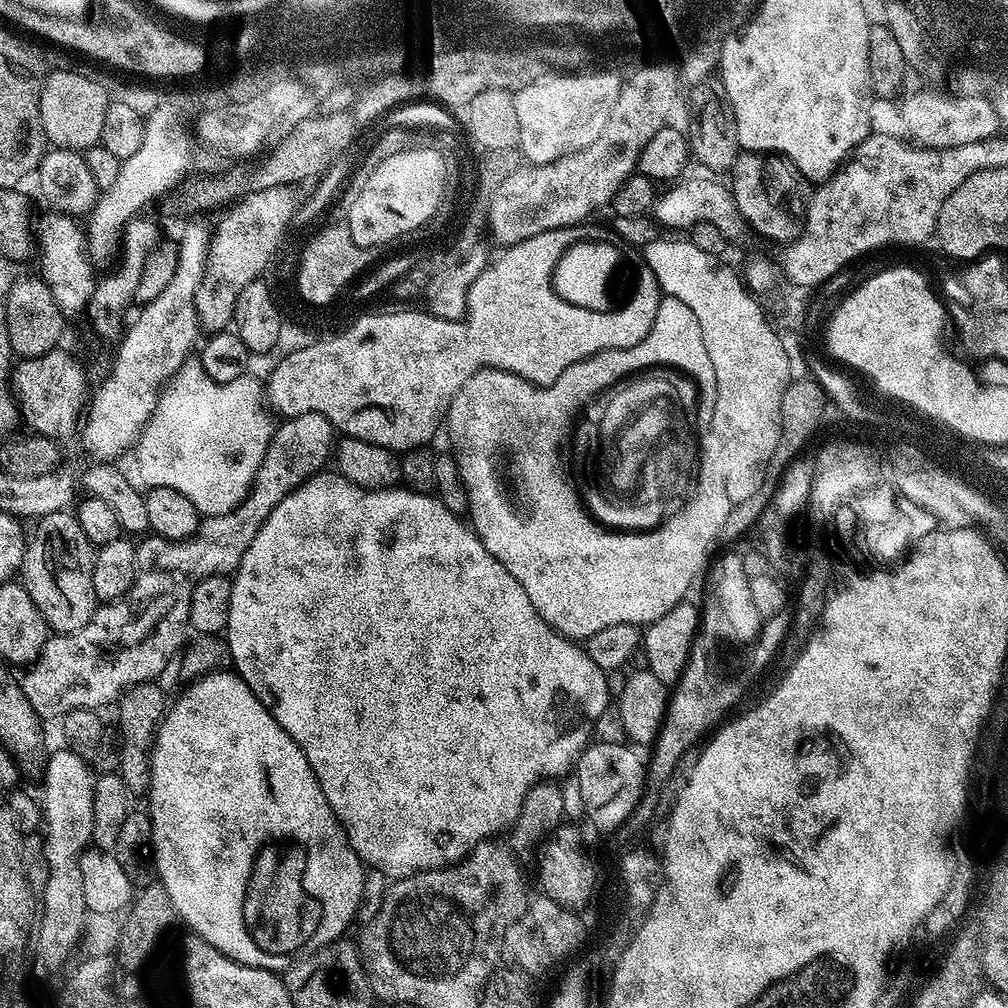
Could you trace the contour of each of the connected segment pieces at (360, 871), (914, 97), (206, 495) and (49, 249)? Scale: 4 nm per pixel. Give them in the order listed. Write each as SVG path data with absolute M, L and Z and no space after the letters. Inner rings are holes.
M225 670L201 676L185 688L188 689L173 704L171 701L152 741L146 811L152 819L150 852L152 848L151 863L154 865L155 875L156 872L160 875L157 876L158 883L165 887L166 894L170 894L170 902L174 902L177 917L181 921L185 920L192 927L189 929L210 942L210 946L246 966L287 970L296 961L313 956L318 949L341 939L347 933L344 931L353 927L362 896L365 865L360 863L358 854L354 854L344 827L338 822L334 810L330 810L330 802L326 802L326 794L322 794L322 786L310 762L306 762L306 754L302 754L298 742L294 742L294 738L290 738L290 734L286 734L282 726L278 726L270 710L262 706L246 681L237 676L235 671Z
M904 91L891 100L874 98L870 106L870 120L872 132L890 134L907 142L915 141L919 147L932 149L952 149L984 141L999 133L994 129L994 112L986 102L974 98L966 98L962 102L936 100L921 91Z
M198 360L185 361L161 389L156 408L129 455L131 461L123 463L120 470L126 482L139 492L166 486L185 495L203 517L229 513L252 489L276 429L273 417L275 415L269 408L262 380L245 374L231 382L218 383L207 375Z
M49 214L38 226L38 260L40 256L40 276L50 286L54 302L62 310L65 319L72 320L87 313L90 298L96 289L96 273L88 259L86 236L73 217L63 214Z

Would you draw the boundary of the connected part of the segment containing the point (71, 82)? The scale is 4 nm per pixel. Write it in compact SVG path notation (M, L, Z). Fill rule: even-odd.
M52 72L43 77L40 85L40 113L42 114L42 126L44 127L44 139L53 149L68 148L70 151L76 151L83 153L85 148L89 148L91 144L97 143L102 132L102 118L105 117L105 108L108 105L110 99L109 93L104 93L104 88L96 80L91 80L88 76L83 76L80 72Z

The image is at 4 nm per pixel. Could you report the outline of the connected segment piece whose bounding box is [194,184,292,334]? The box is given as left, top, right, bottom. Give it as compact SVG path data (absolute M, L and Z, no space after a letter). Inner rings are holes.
M281 185L267 187L245 193L242 200L246 206L241 214L228 214L217 222L216 229L211 229L204 273L194 294L197 322L205 333L223 332L233 323L238 294L242 294L248 282L259 278L261 265L268 264L269 253L274 240L280 237L280 229L286 231L290 228L286 202L292 195L291 191Z

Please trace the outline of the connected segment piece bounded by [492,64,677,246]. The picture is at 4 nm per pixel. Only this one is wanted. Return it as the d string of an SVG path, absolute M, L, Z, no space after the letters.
M649 64L637 67L635 71L629 80L625 79L621 83L618 102L614 102L614 110L610 110L610 118L606 118L602 134L597 140L590 142L590 146L565 156L558 165L549 165L548 168L542 169L532 168L531 171L522 171L512 176L512 190L502 196L504 200L508 200L508 206L502 204L500 210L494 210L492 206L492 227L499 236L500 246L517 244L526 238L534 238L534 234L583 225L583 220L591 212L596 212L599 208L607 209L611 205L616 191L637 171L646 142L650 142L650 138L654 138L654 134L658 134L658 130L669 123L668 115L676 104L675 67Z

